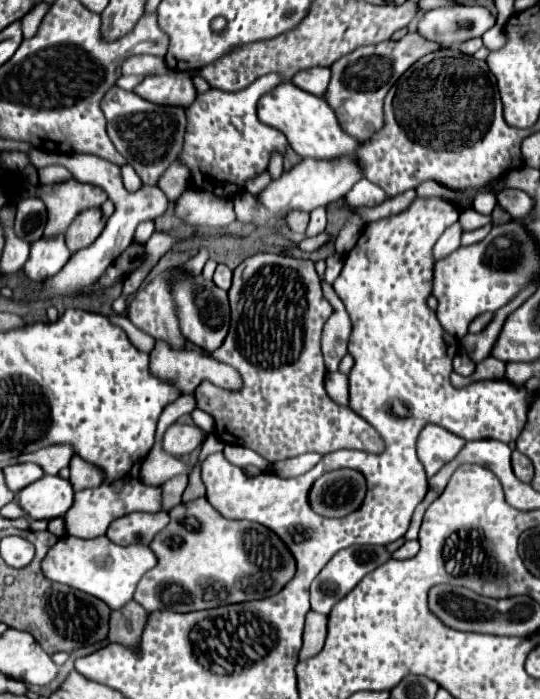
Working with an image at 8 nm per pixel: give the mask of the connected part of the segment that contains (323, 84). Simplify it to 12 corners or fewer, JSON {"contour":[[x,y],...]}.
{"contour":[[329,68],[297,72],[293,84],[315,96],[325,96]]}

